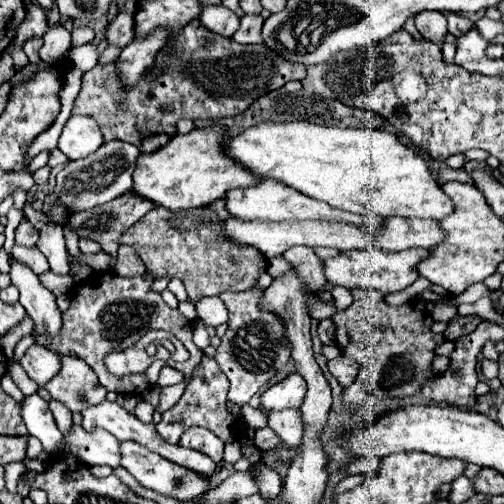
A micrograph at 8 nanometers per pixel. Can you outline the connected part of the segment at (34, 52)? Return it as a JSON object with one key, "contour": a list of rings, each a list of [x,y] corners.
{"contour":[[[34,38],[34,40],[26,42],[24,52],[26,52],[26,56],[30,58],[32,64],[38,64],[38,62],[40,62],[40,48],[42,48],[42,44],[44,44],[42,38]]]}

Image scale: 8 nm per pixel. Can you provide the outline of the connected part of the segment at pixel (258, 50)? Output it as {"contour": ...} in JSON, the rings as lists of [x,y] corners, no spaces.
{"contour":[[[198,18],[188,22],[184,32],[180,32],[178,44],[184,48],[184,54],[174,58],[170,68],[158,78],[142,78],[136,88],[124,92],[122,102],[116,102],[122,92],[116,66],[94,66],[82,76],[82,90],[76,98],[72,114],[88,114],[96,118],[106,142],[120,138],[136,144],[140,152],[152,152],[176,136],[176,122],[180,118],[206,120],[208,114],[202,102],[208,96],[218,98],[226,106],[228,116],[236,116],[242,114],[256,98],[282,88],[288,80],[306,78],[306,66],[288,64],[264,44],[242,46],[232,38],[208,32]]]}

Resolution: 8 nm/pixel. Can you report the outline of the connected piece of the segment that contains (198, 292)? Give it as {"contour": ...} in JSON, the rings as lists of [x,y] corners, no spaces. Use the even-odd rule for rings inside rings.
{"contour":[[[208,206],[192,208],[192,212],[176,212],[176,216],[154,208],[124,234],[122,244],[138,252],[152,278],[180,278],[190,302],[198,302],[204,296],[218,296],[226,290],[252,290],[260,274],[268,268],[268,260],[256,248],[236,248],[224,240],[220,218]]]}

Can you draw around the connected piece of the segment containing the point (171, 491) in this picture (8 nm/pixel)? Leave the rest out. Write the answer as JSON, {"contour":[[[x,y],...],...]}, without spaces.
{"contour":[[[122,442],[122,466],[146,488],[162,494],[162,496],[170,496],[170,498],[176,498],[180,502],[184,500],[192,500],[192,498],[198,498],[200,494],[208,492],[210,486],[212,486],[212,480],[208,478],[202,478],[200,474],[196,474],[194,470],[190,468],[182,468],[180,464],[174,464],[174,462],[168,462],[164,460],[162,456],[150,452],[148,448],[136,444],[136,442]]]}

